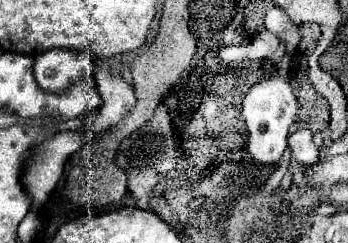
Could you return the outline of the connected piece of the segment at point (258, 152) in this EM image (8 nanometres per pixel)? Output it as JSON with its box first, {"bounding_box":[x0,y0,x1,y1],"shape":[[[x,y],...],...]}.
{"bounding_box":[241,54,299,164],"shape":[[[286,54],[277,64],[275,72],[265,76],[261,82],[253,84],[241,100],[241,112],[243,112],[241,116],[245,118],[245,126],[249,132],[247,152],[253,160],[265,160],[265,164],[277,164],[277,160],[287,148],[287,132],[289,126],[295,122],[295,114],[299,108],[289,82],[292,66],[292,57]]]}

